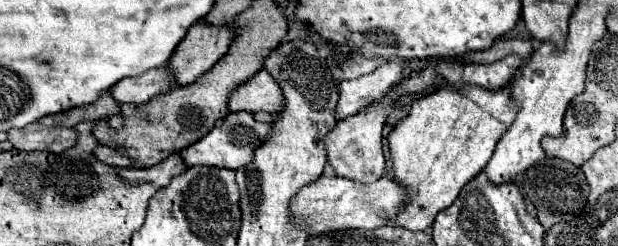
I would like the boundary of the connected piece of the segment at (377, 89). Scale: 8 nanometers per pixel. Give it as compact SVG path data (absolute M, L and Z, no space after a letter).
M389 60L381 64L377 70L373 70L371 74L365 74L357 80L341 82L335 116L339 120L349 118L369 102L383 98L389 92L389 88L393 88L403 80L405 70L409 70L409 64L405 60Z

